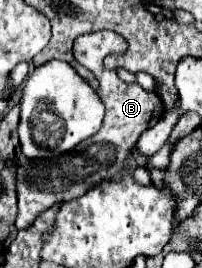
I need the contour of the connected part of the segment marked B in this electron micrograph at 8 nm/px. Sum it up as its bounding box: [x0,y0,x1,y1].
[17,30,165,230]

